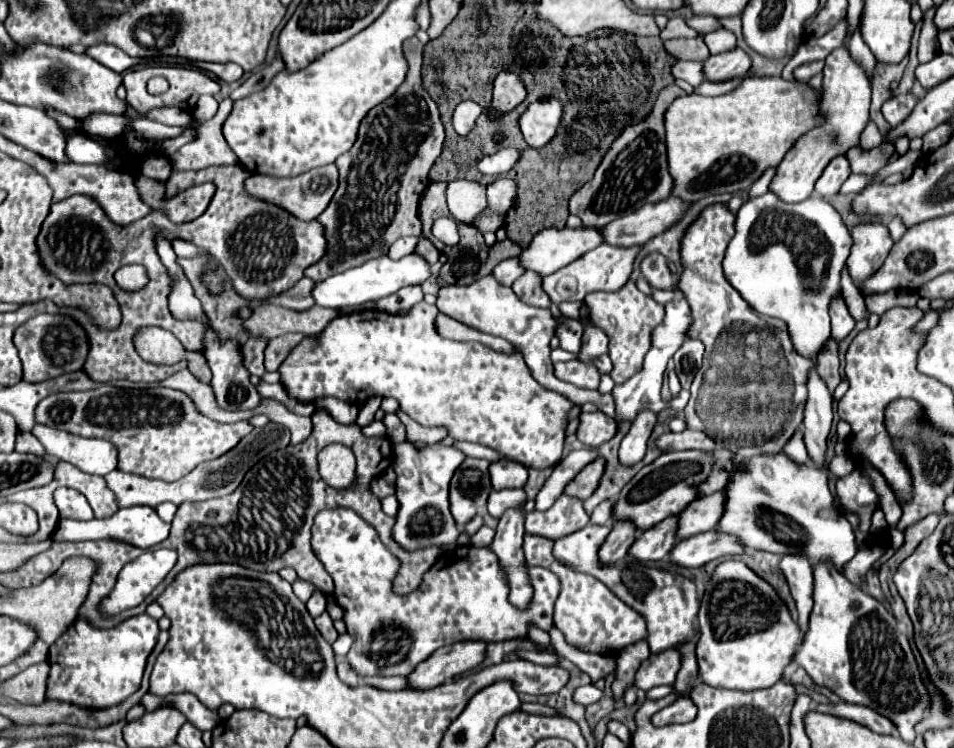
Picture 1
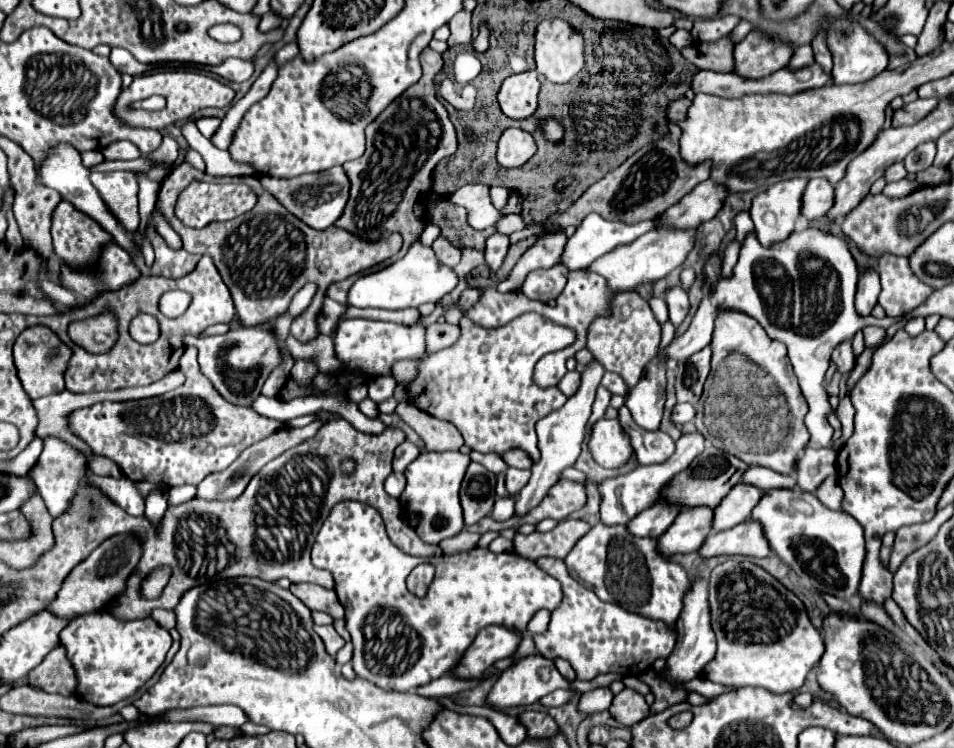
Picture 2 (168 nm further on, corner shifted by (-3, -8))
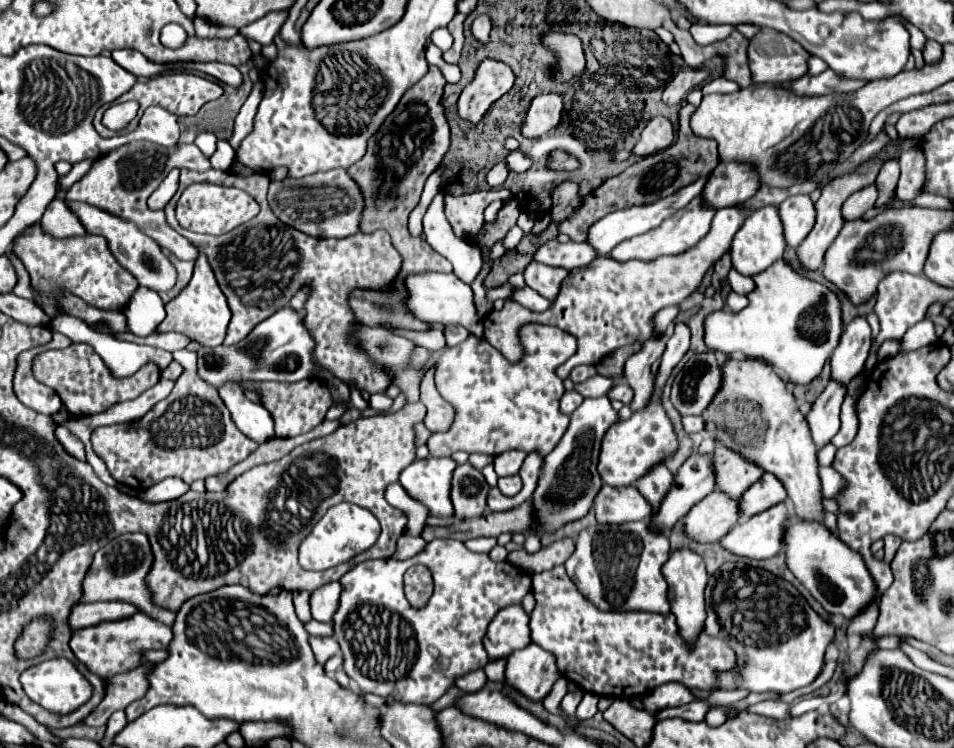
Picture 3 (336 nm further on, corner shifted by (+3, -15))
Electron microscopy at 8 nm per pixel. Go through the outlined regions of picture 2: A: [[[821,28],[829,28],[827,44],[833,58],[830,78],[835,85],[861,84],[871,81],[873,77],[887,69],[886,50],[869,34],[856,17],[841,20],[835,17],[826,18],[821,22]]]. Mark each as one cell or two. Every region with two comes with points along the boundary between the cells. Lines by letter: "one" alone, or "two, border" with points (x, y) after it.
A: one

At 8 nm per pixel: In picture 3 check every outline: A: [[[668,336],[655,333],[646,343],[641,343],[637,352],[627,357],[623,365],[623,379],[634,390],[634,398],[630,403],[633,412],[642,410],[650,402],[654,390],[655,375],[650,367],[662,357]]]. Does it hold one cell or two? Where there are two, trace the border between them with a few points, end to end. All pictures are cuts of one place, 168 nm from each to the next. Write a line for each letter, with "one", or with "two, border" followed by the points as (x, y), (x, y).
A: one

